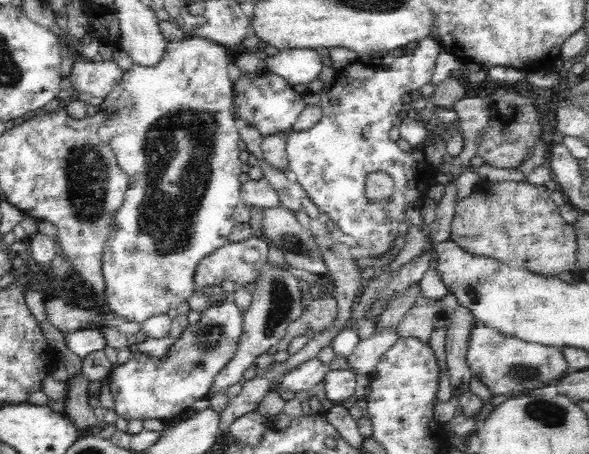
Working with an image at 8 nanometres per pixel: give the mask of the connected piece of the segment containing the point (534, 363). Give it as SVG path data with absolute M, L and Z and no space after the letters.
M480 322L471 335L467 357L473 376L479 377L493 396L537 392L539 388L547 386L550 380L565 375L569 366L563 350L503 335Z

